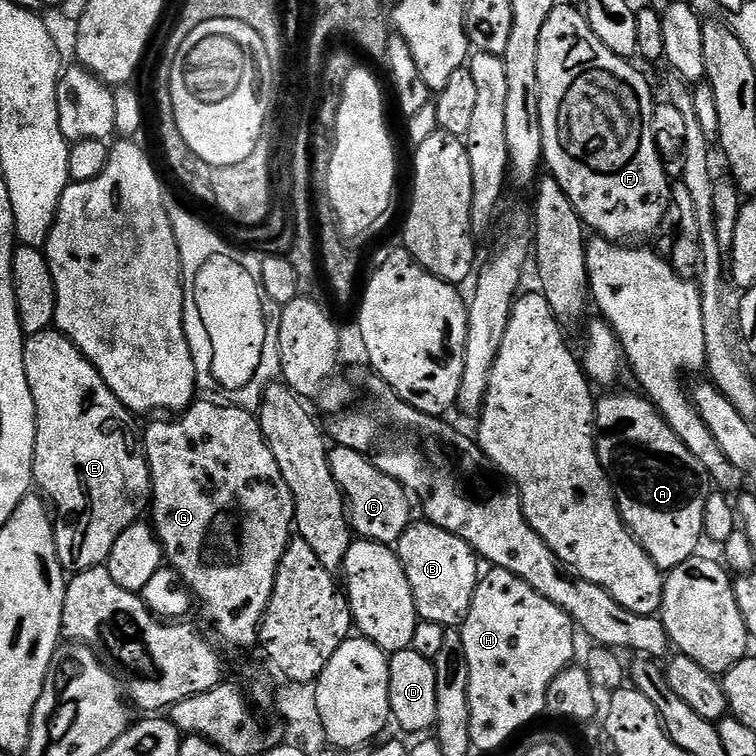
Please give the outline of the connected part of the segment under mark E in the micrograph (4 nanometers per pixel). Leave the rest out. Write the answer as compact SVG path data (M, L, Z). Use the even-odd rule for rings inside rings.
M59 330L39 332L25 339L24 369L36 411L32 478L54 509L58 562L72 574L107 565L110 550L114 550L114 542L118 542L122 530L149 511L152 498L152 475L138 439L138 428L136 432L132 425L133 413L106 386L100 371Z

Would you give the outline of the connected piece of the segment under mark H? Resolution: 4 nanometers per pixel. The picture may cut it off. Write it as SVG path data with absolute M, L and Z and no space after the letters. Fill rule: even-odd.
M489 567L487 571L480 577L480 583L474 590L474 598L470 602L470 610L466 614L464 623L458 629L462 638L462 646L466 650L466 662L468 663L468 677L470 678L470 686L468 687L468 701L470 702L470 738L472 739L473 749L478 753L492 752L495 748L500 748L519 728L527 729L531 720L536 720L540 715L545 715L547 709L547 692L553 680L561 671L569 667L573 663L572 655L576 652L576 636L577 629L569 616L558 606L554 606L554 602L550 602L546 598L542 598L542 594L538 594L538 590L534 590L534 586L526 586L526 582L522 582L522 578L518 578L514 574L510 574L510 570L502 570L501 568Z

